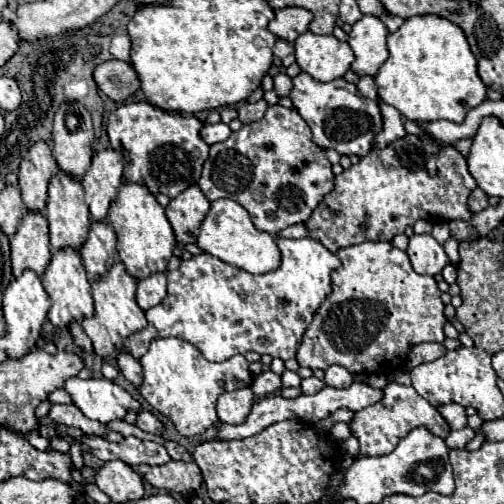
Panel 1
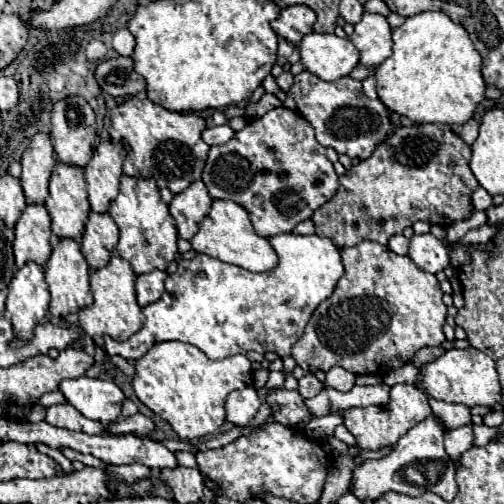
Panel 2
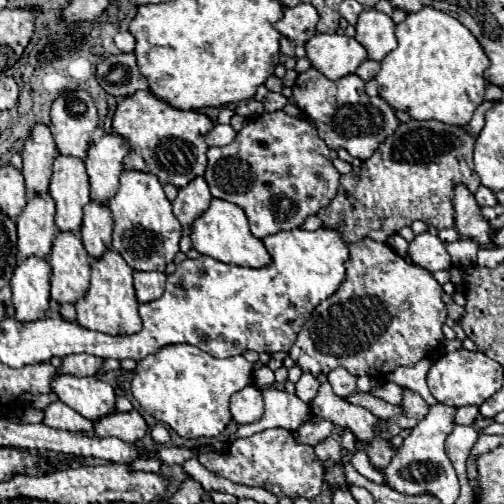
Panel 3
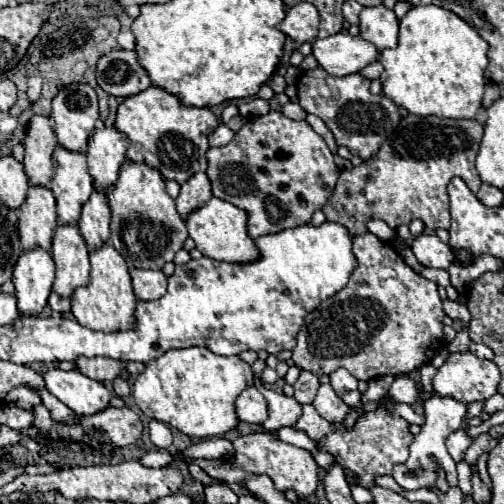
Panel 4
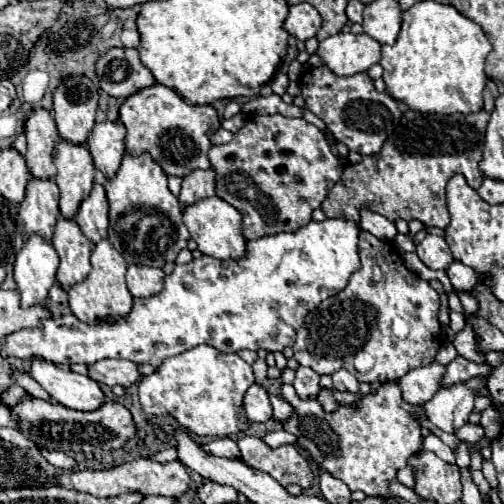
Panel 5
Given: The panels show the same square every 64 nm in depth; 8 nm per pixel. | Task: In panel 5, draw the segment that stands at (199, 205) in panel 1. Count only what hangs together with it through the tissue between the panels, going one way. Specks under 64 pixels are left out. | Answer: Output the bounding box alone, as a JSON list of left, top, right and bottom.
[178,168,216,206]

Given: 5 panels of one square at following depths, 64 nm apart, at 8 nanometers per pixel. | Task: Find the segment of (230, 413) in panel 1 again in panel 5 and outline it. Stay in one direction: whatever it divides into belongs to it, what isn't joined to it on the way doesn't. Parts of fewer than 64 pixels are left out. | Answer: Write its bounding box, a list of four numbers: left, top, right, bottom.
[244,384,272,422]

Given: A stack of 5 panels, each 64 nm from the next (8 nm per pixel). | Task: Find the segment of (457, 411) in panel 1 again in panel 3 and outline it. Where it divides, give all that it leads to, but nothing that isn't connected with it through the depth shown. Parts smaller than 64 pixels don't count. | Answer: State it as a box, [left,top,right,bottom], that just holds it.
[386,358,480,424]

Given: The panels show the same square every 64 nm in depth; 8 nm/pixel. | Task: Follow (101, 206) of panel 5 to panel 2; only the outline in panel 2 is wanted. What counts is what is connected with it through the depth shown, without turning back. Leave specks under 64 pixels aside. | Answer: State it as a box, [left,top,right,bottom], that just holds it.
[80,210,118,270]

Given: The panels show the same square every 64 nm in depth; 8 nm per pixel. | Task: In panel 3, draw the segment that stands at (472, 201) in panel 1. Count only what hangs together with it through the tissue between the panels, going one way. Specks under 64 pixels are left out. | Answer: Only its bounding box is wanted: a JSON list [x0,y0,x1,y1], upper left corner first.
[474,186,498,206]

